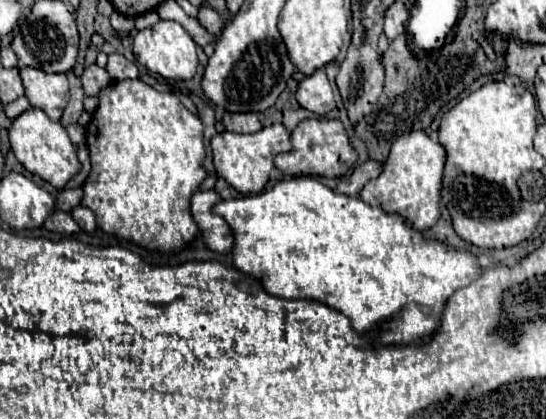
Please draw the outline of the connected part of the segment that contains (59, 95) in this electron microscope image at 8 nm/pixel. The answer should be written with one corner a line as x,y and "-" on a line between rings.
20,69
26,97
32,107
42,109
52,121
58,121
68,105
68,79
64,73
44,73
42,69

